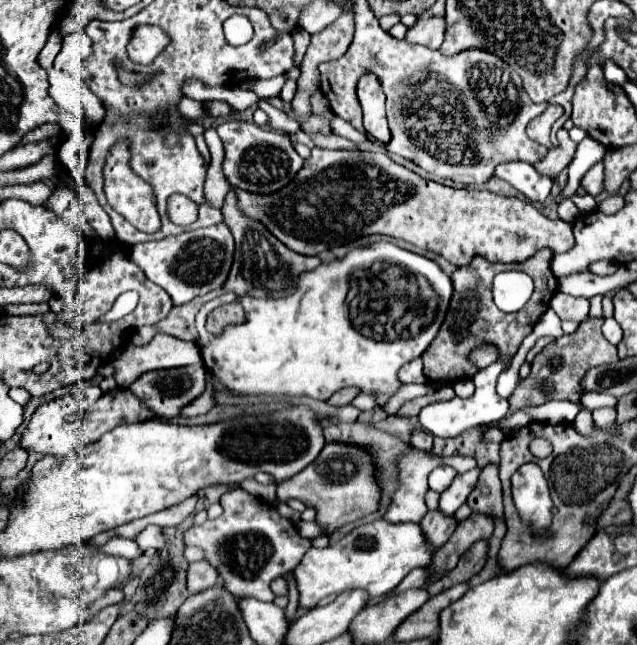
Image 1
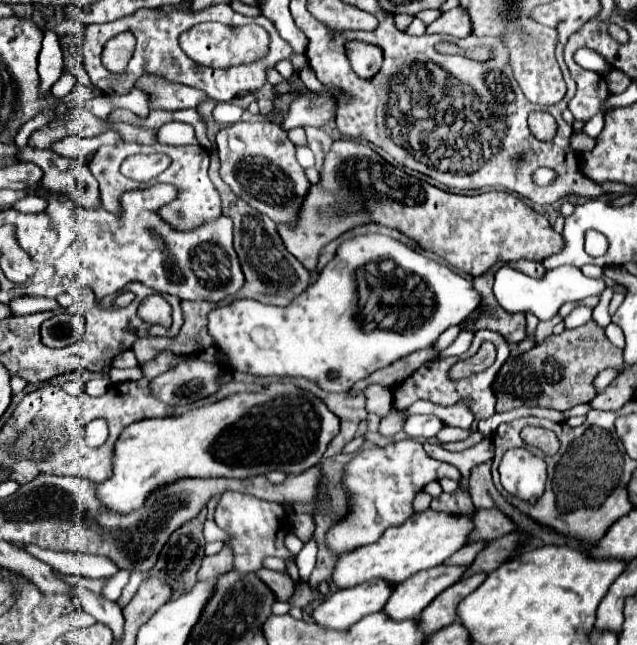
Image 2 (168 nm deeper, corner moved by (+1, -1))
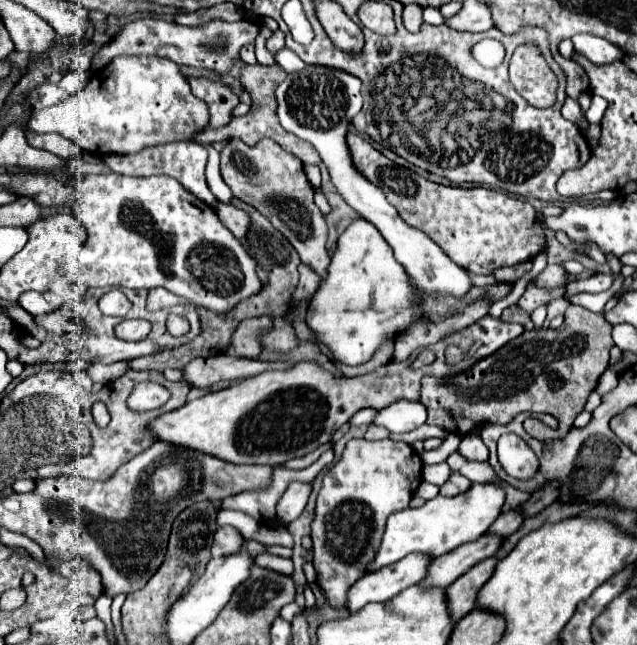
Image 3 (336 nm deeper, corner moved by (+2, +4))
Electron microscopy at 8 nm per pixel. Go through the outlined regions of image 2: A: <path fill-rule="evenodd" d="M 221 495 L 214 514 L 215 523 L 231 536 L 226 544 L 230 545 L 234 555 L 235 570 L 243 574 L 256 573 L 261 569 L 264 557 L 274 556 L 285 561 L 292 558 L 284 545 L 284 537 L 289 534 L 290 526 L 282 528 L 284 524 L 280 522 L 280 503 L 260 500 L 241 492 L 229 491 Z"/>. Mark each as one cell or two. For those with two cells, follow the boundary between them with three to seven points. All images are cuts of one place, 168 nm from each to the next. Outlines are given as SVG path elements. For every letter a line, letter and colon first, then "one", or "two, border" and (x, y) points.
A: one

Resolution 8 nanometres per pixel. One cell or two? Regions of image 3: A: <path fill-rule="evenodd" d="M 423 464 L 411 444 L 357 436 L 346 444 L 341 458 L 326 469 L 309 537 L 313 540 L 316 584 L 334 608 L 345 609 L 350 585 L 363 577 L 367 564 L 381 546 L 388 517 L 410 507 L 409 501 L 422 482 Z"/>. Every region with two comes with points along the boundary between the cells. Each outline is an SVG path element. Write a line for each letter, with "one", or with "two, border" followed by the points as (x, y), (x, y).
A: one

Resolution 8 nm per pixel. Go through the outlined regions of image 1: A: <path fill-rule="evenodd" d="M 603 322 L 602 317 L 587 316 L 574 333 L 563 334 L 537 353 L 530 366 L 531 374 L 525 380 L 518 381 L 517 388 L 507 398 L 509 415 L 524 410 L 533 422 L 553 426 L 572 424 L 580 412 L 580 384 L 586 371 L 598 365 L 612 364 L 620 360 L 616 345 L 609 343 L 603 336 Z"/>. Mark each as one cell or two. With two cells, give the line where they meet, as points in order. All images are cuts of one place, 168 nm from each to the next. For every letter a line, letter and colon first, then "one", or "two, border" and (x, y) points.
A: two, border (577, 403), (565, 399), (548, 399), (540, 405), (523, 409)

